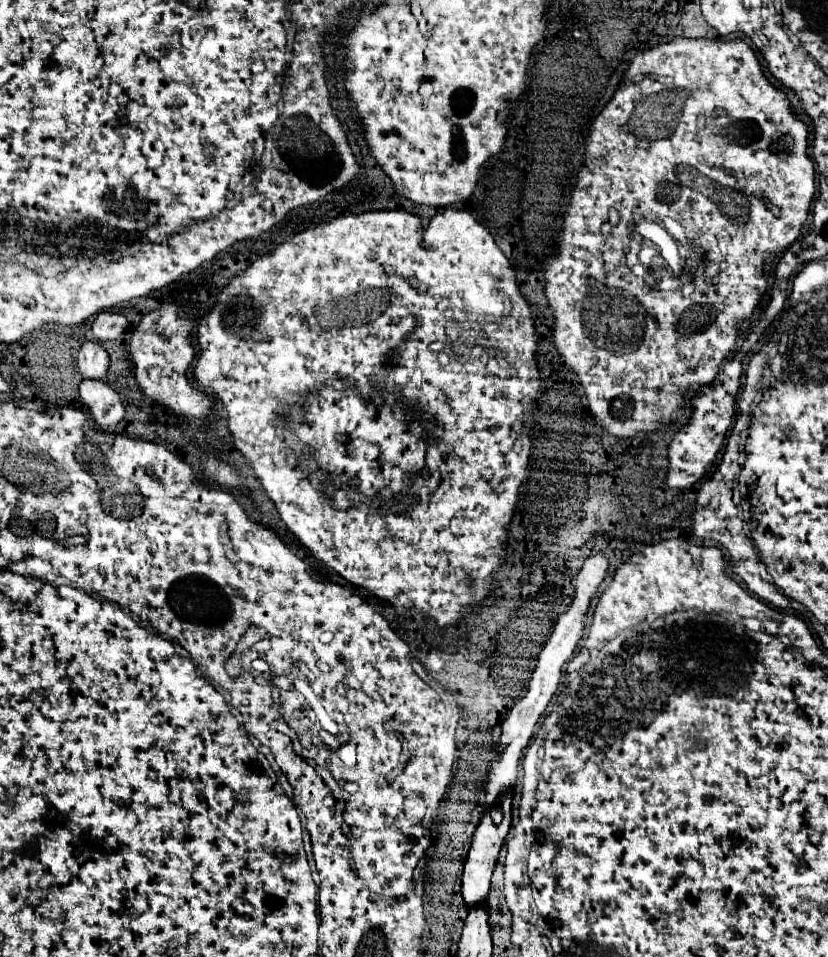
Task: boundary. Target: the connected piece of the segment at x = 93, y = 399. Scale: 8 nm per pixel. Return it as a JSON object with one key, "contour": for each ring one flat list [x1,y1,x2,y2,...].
{"contour":[[82,380,80,398,100,428,110,430,124,420,124,406,118,394,102,380]]}

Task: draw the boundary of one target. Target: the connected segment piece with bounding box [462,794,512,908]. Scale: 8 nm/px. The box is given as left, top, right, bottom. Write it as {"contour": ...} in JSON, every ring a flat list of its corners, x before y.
{"contour":[[506,794,504,800,502,800,502,812,504,812,504,818,500,824,494,824,492,816,490,814,484,814,476,832,474,832,474,838,472,838,472,846,470,846,470,852,464,860,464,874,462,874,462,898,466,902,466,906,480,906,486,896,488,896,488,888,490,888,490,878,492,878,492,872,494,872,494,866,496,866,496,860,498,860,498,852,504,844,504,838,510,830,510,804,512,804,512,794]]}

